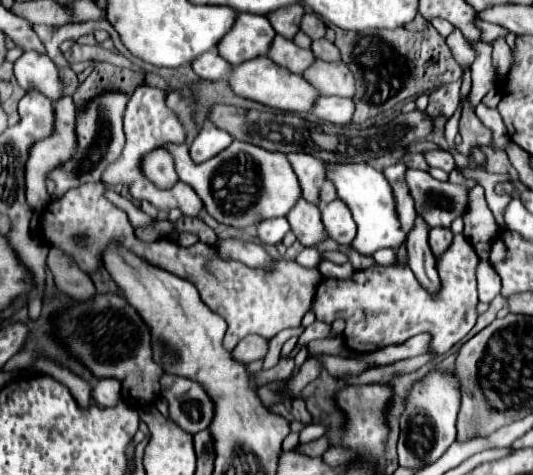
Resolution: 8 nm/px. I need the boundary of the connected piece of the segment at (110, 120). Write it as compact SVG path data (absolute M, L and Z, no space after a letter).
M108 91L108 93L100 93L100 95L92 97L92 101L88 101L88 105L84 105L84 109L78 113L78 117L76 117L76 139L78 139L76 153L74 153L74 157L70 157L68 161L64 161L62 165L58 165L56 169L52 169L48 173L48 179L54 181L54 185L56 185L56 191L54 191L56 197L62 197L72 187L100 181L100 175L106 169L106 165L120 157L122 147L124 147L122 115L124 115L126 103L128 103L126 93Z

